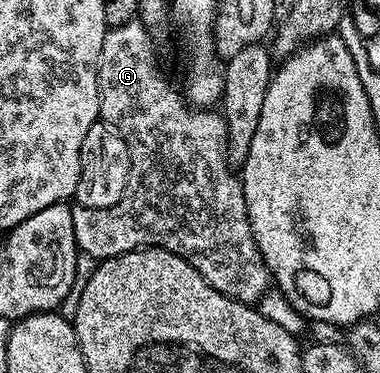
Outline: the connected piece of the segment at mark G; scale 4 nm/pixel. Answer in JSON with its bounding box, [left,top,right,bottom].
[73,20,271,304]

